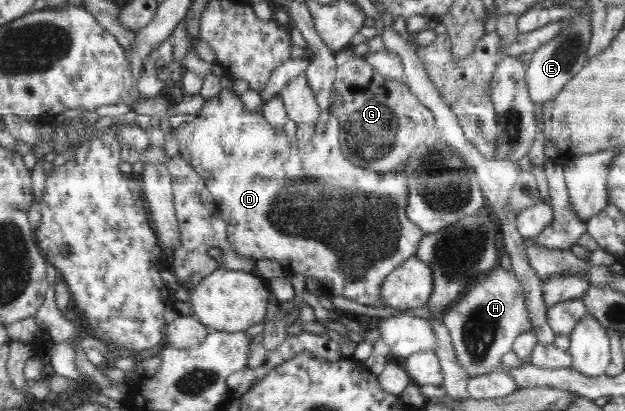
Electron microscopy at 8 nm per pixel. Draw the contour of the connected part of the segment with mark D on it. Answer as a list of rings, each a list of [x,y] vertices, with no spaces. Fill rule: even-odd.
[[[223,89],[218,95],[205,100],[202,104],[200,114],[192,122],[180,124],[173,129],[177,137],[178,153],[186,158],[192,165],[192,168],[204,179],[207,190],[213,195],[214,201],[221,212],[221,216],[226,220],[228,242],[230,247],[239,255],[254,260],[275,259],[281,263],[289,273],[301,273],[305,277],[316,277],[320,281],[323,290],[342,295],[350,301],[356,301],[360,305],[370,305],[370,307],[386,307],[386,302],[380,296],[380,287],[384,279],[388,277],[397,267],[400,267],[409,257],[417,253],[418,246],[423,231],[415,223],[412,223],[406,215],[408,190],[406,187],[406,176],[404,169],[400,166],[395,171],[384,174],[364,170],[358,163],[352,163],[352,160],[346,159],[341,152],[339,144],[339,123],[336,117],[330,114],[327,120],[320,119],[316,125],[315,133],[309,142],[303,146],[296,147],[287,142],[284,129],[272,127],[265,119],[262,111],[250,113],[245,110],[242,100],[230,89]]]

